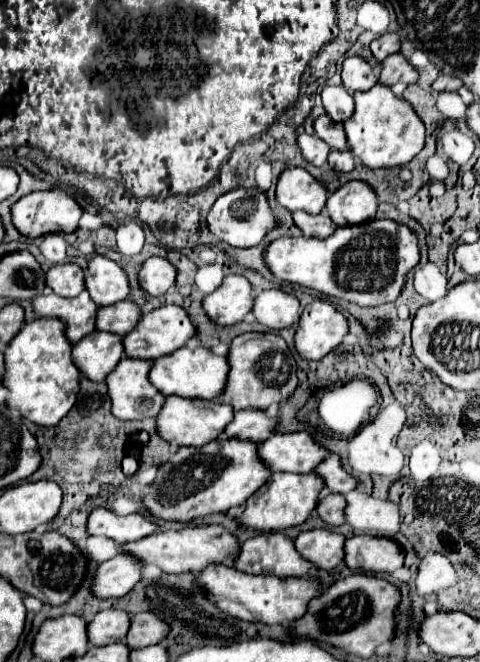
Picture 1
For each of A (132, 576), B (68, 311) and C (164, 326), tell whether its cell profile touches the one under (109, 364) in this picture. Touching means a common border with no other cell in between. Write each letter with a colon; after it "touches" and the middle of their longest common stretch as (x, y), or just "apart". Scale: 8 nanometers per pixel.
A: apart
B: touches (84, 336)
C: touches (122, 345)

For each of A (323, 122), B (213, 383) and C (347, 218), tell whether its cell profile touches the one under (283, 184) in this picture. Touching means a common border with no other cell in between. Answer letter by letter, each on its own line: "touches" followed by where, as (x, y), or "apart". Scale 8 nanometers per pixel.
A: apart
B: apart
C: touches (326, 201)

